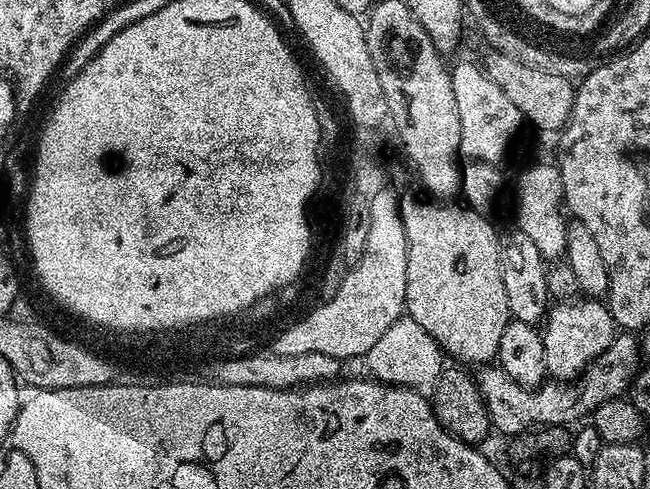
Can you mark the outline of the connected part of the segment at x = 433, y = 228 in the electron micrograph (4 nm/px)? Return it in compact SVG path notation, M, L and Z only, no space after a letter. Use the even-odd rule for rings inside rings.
M455 203L437 204L437 208L432 204L405 207L402 212L408 243L406 314L456 359L453 361L484 366L496 360L502 330L510 319L506 286L502 286L502 240L496 237L488 216L480 220L485 213L468 216L468 207L465 212L452 212Z

